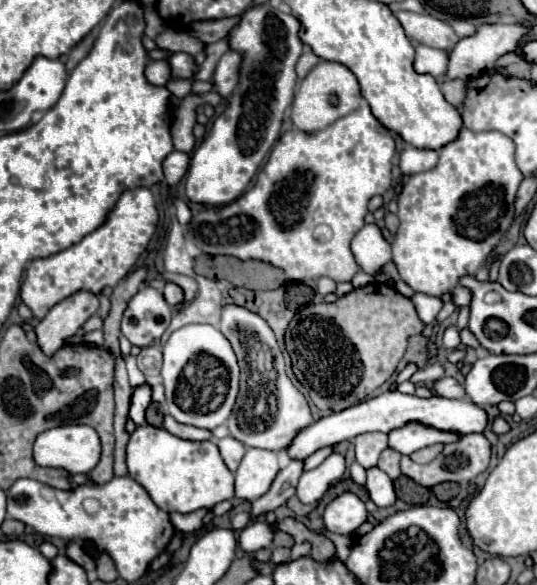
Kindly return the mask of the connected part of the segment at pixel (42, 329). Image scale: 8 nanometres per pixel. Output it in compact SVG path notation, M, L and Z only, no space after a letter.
M77 291L67 299L59 301L35 327L37 345L45 355L55 353L63 347L63 341L75 335L81 325L99 309L99 297L89 291Z

